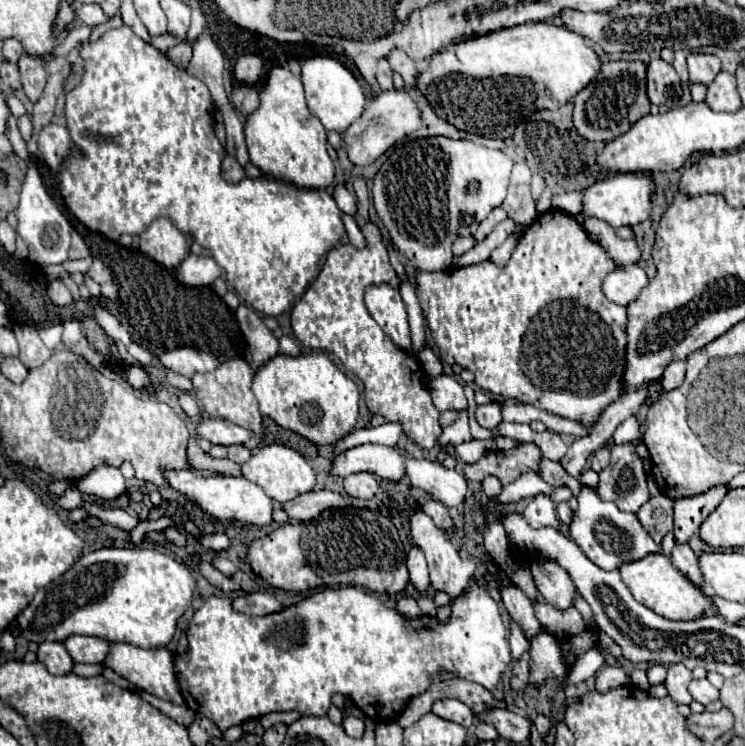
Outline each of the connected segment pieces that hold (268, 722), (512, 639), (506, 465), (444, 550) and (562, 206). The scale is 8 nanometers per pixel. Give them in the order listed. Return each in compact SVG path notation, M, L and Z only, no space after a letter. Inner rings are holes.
M289 711L289 713L267 713L267 715L263 715L259 721L261 721L261 725L265 727L265 729L269 729L269 727L273 727L275 723L285 723L285 725L289 725L291 721L295 721L295 719L299 719L301 715L297 715L297 711Z
M511 621L511 633L509 633L509 643L511 643L511 655L515 661L521 659L521 655L525 651L529 651L529 641L525 639L525 635L521 635L521 629L517 627L517 623Z
M519 443L511 449L485 451L477 463L465 465L463 471L467 481L473 485L481 485L487 475L493 475L507 485L527 471L535 471L539 475L541 459L541 449L535 443Z
M407 497L407 519L409 519L409 525L411 525L411 537L415 541L415 545L419 545L427 557L427 563L429 563L429 575L431 575L431 585L435 589L441 589L441 591L447 591L451 597L457 597L461 595L461 591L465 589L465 583L469 581L469 577L473 575L473 571L485 563L485 559L479 559L479 557L469 557L469 559L461 559L457 549L453 547L449 535L439 529L433 519L423 513L423 509L417 505L417 501L413 497Z
M575 191L575 193L553 195L551 207L559 209L559 211L565 211L565 213L577 213L577 211L581 211L581 193Z

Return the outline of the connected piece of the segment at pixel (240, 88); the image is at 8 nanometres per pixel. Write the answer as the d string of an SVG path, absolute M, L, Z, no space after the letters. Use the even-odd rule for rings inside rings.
M235 83L231 91L231 103L241 115L249 115L249 111L255 111L259 107L257 89L247 83Z

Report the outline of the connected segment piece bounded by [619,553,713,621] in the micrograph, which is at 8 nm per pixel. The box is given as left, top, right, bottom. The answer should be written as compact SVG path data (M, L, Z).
M649 553L639 561L631 561L631 563L623 563L619 567L619 573L623 577L623 581L627 583L629 591L633 593L633 597L643 603L645 607L653 609L657 615L665 617L665 619L673 619L673 621L691 621L701 617L707 609L713 609L711 599L699 589L693 587L693 583L689 583L675 567L673 563L663 555L663 553Z

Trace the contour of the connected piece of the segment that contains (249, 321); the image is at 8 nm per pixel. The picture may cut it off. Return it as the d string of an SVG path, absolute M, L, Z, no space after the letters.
M241 303L237 307L237 311L235 311L235 317L239 321L239 329L243 331L247 343L249 343L249 349L251 349L251 355L253 355L253 361L251 361L253 369L257 369L259 365L267 363L271 357L275 357L279 353L277 339L265 327L265 323L253 311L253 307Z

